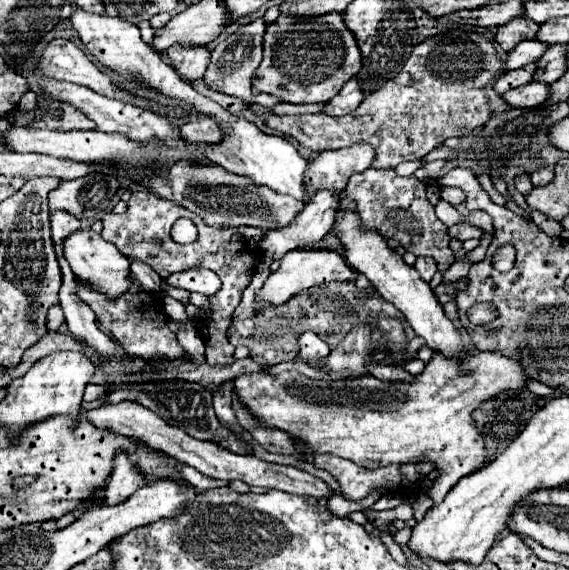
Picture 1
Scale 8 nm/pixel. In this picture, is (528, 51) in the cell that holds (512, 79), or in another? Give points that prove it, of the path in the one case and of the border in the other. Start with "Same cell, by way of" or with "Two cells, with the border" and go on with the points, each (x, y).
Two cells, with the border (504, 71), (516, 70), (517, 68), (522, 68), (527, 64), (538, 63)

